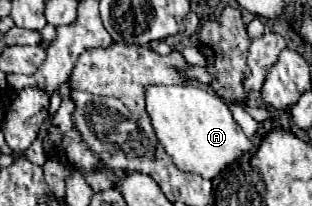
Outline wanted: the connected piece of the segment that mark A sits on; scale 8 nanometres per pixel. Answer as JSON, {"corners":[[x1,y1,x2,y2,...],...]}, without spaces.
{"corners":[[193,84,149,86,145,90,145,110,151,118,157,140,181,172,215,178,227,164,251,148,251,140,233,120,227,102,215,92]]}

